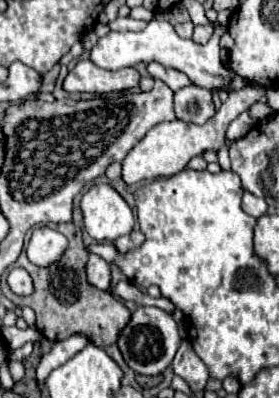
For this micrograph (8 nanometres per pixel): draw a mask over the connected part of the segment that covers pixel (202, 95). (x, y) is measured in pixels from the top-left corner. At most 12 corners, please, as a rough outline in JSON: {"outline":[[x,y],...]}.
{"outline":[[212,91],[174,93],[176,119],[204,125],[214,113]]}

